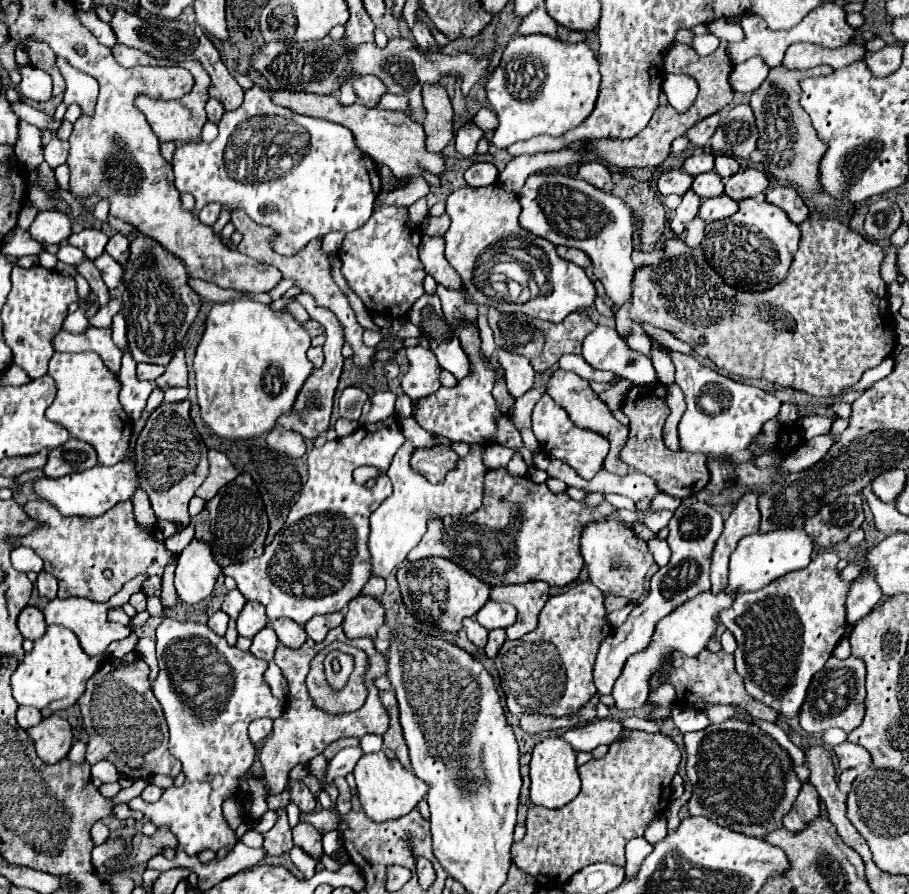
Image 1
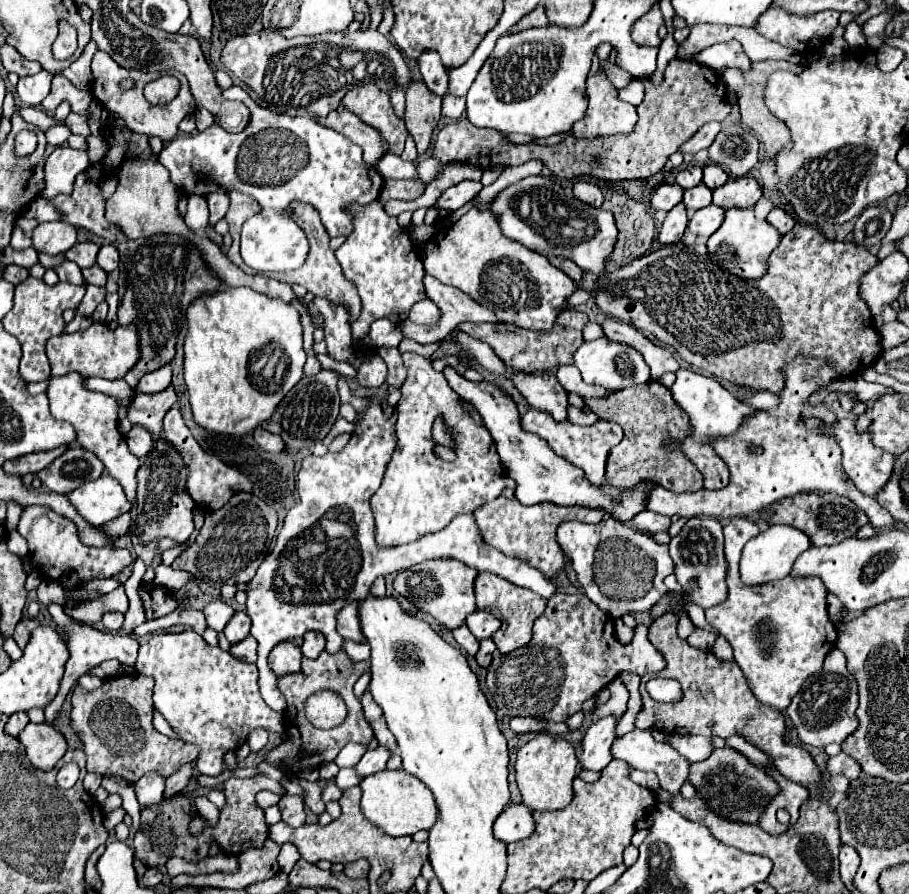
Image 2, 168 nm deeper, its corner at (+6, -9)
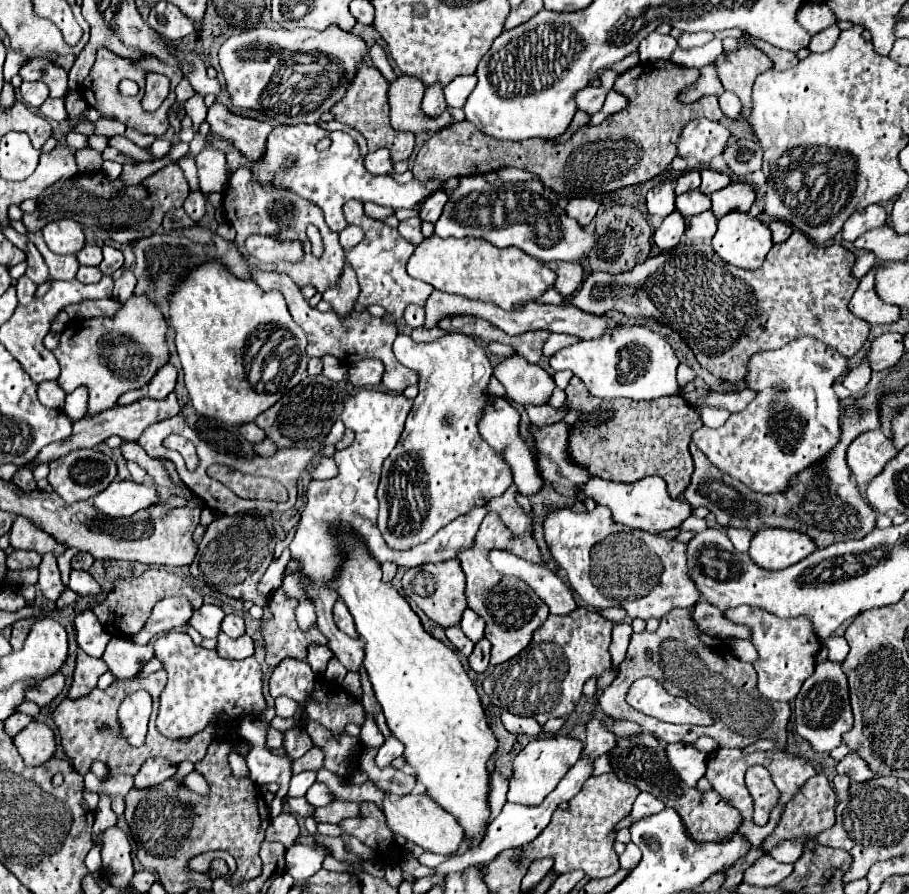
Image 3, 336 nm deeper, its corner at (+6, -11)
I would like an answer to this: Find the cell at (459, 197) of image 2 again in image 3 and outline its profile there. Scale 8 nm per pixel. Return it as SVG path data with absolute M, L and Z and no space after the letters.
M436 191L436 193L424 203L424 207L422 207L422 211L420 211L420 219L422 219L422 221L436 223L438 217L442 215L446 203L448 203L448 193L446 193L446 191L440 191L440 193Z

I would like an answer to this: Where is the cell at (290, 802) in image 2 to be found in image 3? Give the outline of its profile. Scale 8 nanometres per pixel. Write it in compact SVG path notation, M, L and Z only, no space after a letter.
M282 813L270 821L270 825L266 829L266 841L278 841L284 847L288 847L296 839L298 833L300 833L300 829L298 829L296 817L292 813Z

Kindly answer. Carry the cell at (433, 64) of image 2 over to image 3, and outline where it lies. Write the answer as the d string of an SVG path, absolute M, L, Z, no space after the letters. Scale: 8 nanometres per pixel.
M434 83L426 89L424 93L424 101L422 101L422 109L424 113L428 113L430 117L436 117L440 113L446 111L446 101L444 101L444 93L442 93L442 85L440 83Z

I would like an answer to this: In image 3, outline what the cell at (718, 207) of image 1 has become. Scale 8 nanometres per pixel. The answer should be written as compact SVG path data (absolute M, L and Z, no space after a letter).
M708 209L700 215L694 215L688 219L686 223L686 237L688 239L712 239L716 233L716 217L714 213Z

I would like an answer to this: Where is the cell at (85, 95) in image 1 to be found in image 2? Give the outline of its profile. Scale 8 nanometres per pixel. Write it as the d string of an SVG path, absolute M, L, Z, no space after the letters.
M90 134L86 137L88 144L87 153L92 161L92 164L102 159L107 151L107 145L104 139L100 136L94 136Z

